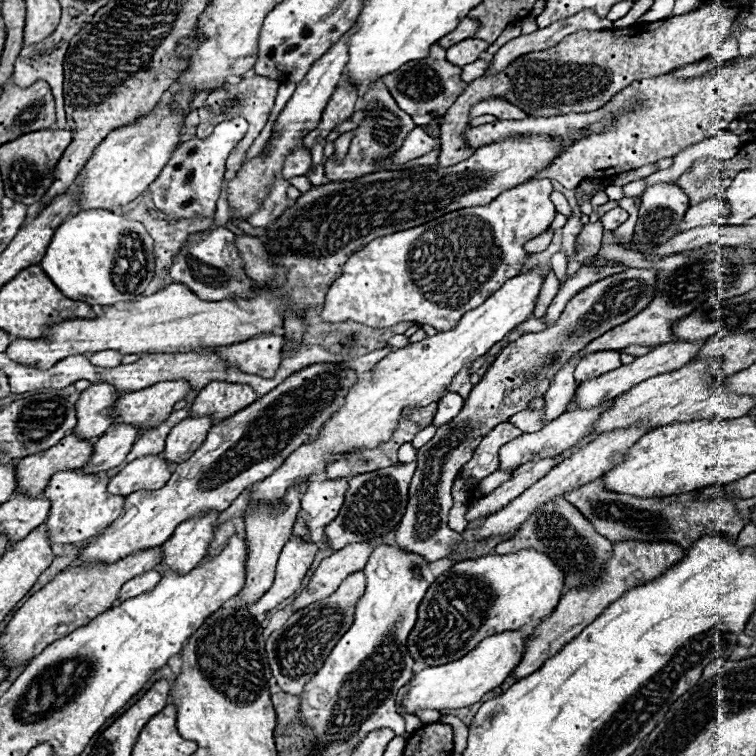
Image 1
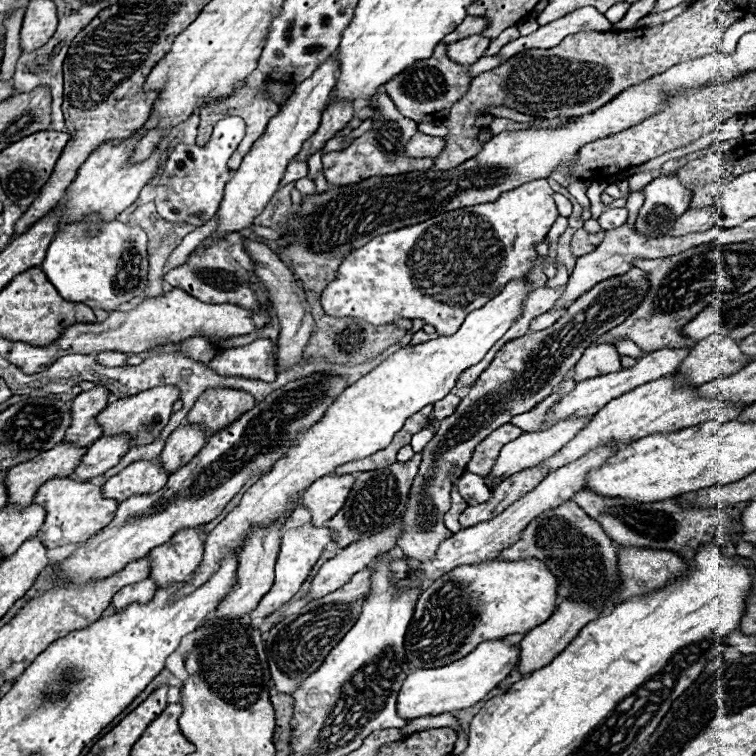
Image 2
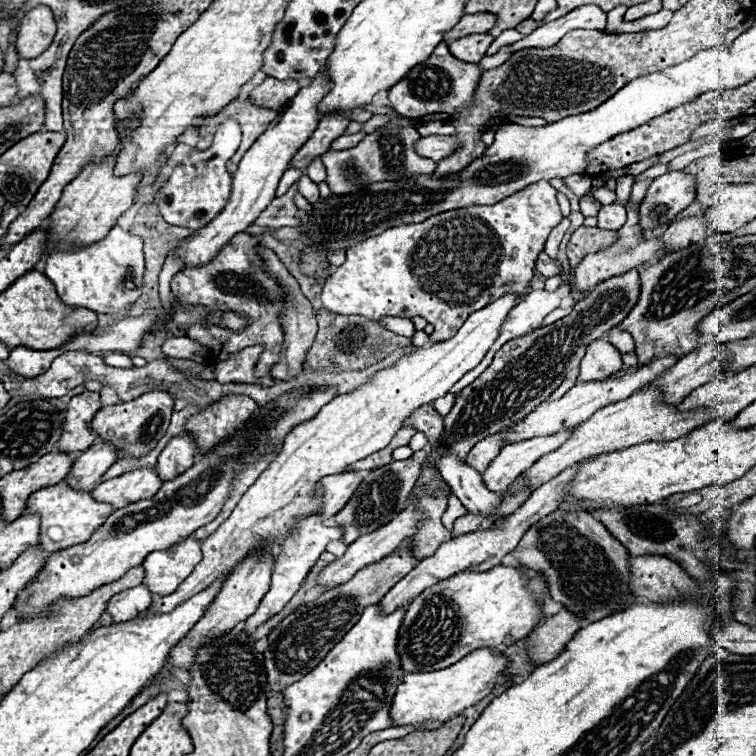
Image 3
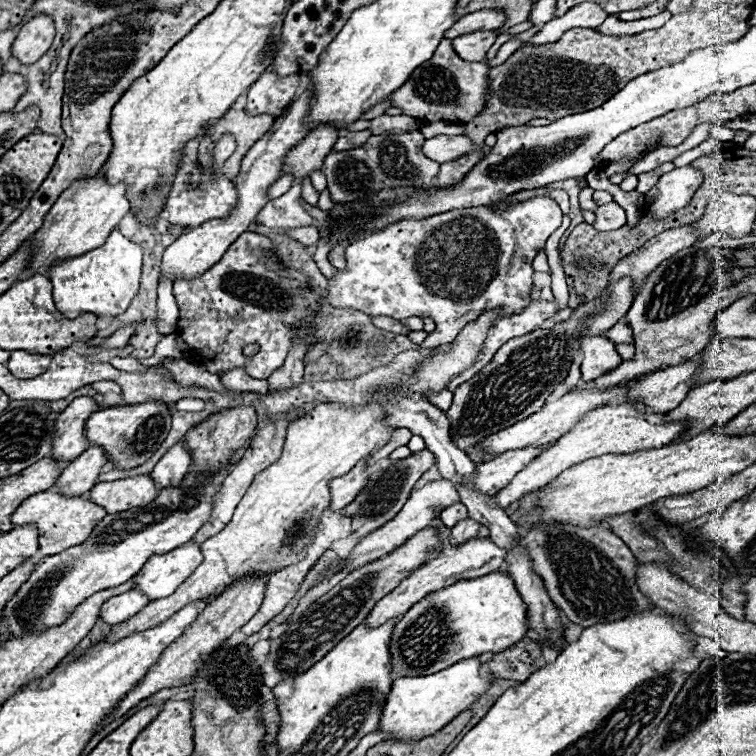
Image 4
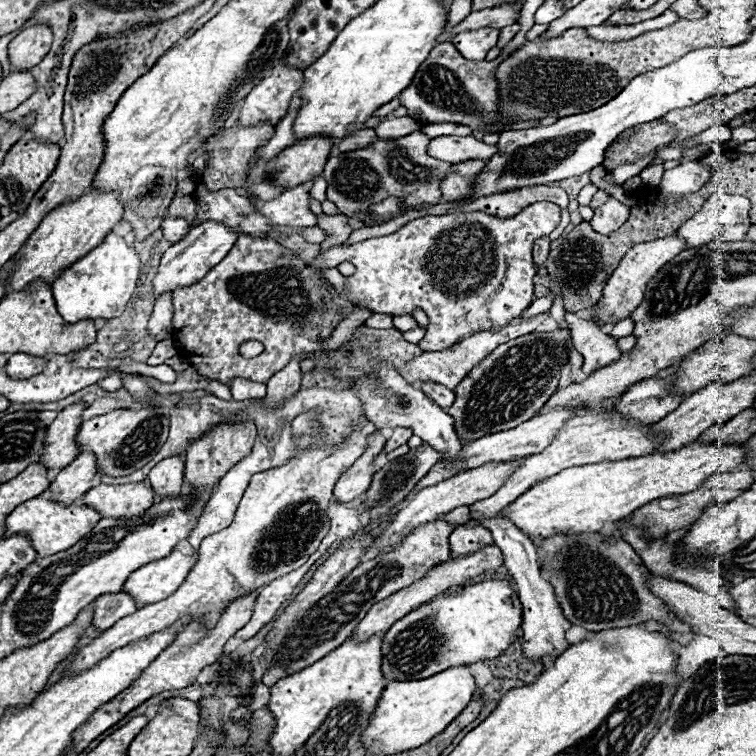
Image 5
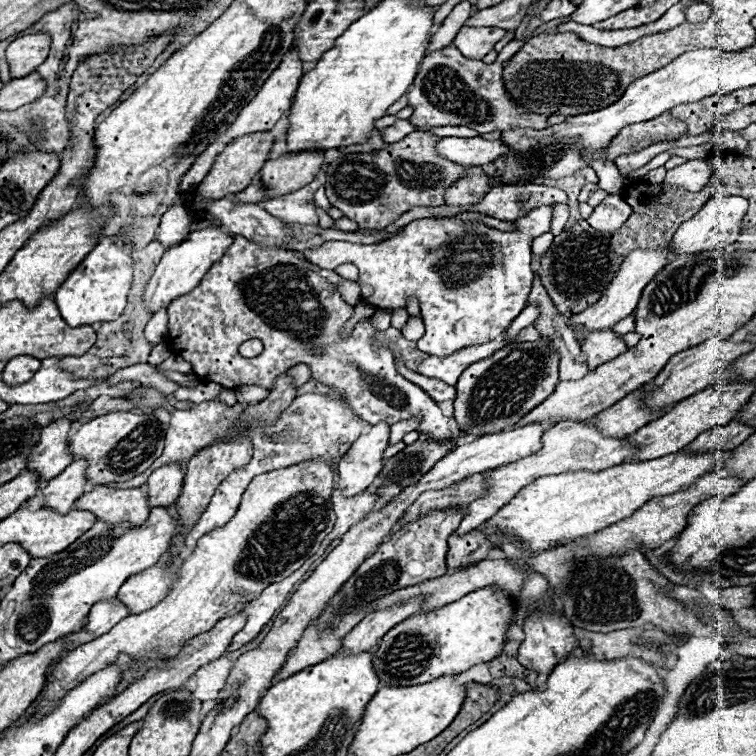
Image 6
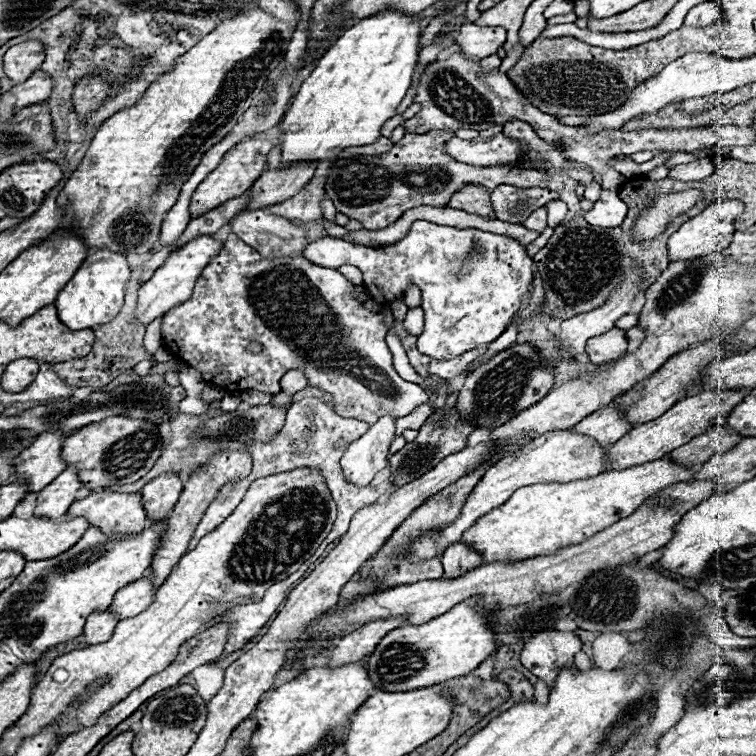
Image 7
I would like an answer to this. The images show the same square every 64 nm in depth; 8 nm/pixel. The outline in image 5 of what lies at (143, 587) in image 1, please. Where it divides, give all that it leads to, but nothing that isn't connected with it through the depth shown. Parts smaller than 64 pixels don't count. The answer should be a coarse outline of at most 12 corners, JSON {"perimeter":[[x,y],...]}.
{"perimeter":[[104,594],[94,606],[94,626],[108,630],[138,610],[132,596]]}

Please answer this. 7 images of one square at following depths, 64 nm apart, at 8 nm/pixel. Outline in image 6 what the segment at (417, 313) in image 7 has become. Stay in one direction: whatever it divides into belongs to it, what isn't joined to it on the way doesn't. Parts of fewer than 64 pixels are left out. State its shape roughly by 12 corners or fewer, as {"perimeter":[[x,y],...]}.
{"perimeter":[[410,318],[402,328],[406,340],[424,336],[422,318]]}

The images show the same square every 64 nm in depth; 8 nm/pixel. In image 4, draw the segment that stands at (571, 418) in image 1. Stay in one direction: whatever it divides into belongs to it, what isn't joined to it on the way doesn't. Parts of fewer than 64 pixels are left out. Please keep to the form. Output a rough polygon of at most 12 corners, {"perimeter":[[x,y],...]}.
{"perimeter":[[550,444],[508,450],[476,466],[476,488],[494,496]]}

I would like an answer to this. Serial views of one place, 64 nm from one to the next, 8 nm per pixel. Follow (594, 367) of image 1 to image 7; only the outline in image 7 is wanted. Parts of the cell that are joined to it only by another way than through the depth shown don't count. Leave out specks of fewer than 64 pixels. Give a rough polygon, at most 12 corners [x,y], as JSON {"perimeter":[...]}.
{"perimeter":[[618,328],[586,342],[592,364],[616,360],[628,348]]}

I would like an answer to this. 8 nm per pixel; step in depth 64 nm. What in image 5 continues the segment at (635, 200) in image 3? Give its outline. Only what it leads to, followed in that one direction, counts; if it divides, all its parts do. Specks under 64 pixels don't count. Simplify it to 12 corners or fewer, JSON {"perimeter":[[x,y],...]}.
{"perimeter":[[662,164],[642,170],[644,186],[654,188],[664,174]]}

